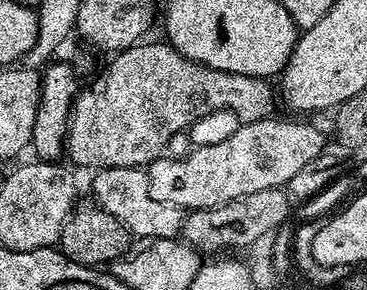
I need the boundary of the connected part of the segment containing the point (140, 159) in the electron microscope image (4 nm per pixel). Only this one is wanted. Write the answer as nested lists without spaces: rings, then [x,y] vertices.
[[[134,43],[133,47],[125,48],[122,52],[116,53],[112,57],[113,60],[105,68],[105,73],[94,82],[90,88],[82,87],[78,91],[73,102],[73,113],[69,115],[69,134],[67,137],[67,156],[73,159],[75,163],[82,164],[85,168],[93,168],[92,170],[100,170],[102,168],[145,168],[153,163],[154,160],[162,159],[166,155],[165,147],[169,144],[172,136],[180,134],[184,128],[192,126],[196,120],[201,120],[204,116],[209,116],[212,112],[234,112],[238,116],[241,124],[250,124],[256,120],[263,120],[274,115],[273,112],[273,96],[275,100],[275,88],[273,88],[268,79],[259,76],[244,76],[243,74],[227,74],[226,72],[216,72],[205,67],[204,64],[195,64],[192,60],[185,59],[184,56],[173,51],[168,43],[161,44],[141,44]]]

